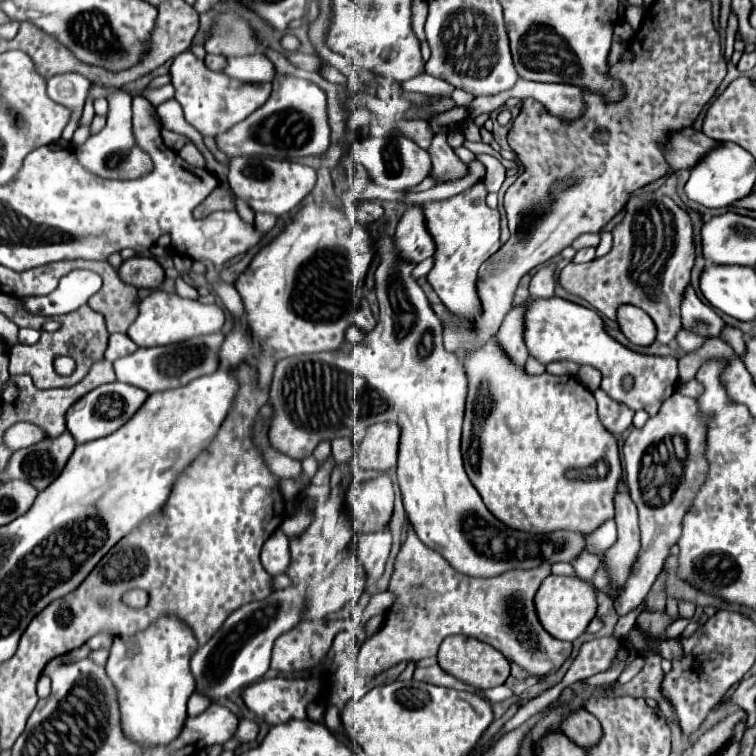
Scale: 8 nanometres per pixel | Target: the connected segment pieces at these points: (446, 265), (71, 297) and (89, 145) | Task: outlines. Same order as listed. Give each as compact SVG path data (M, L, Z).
M476 183L470 189L444 199L426 201L420 205L426 219L426 229L434 239L434 267L428 273L428 281L442 299L442 303L456 315L474 319L480 313L480 299L476 293L478 267L500 249L500 213L486 205L486 187Z
M74 269L68 275L60 279L58 289L44 297L22 297L18 299L28 313L44 315L44 317L56 317L70 311L76 311L80 305L84 305L98 289L102 287L102 279L84 269Z
M112 93L108 97L110 111L108 111L108 121L106 127L98 133L92 135L84 145L76 149L78 161L92 171L98 177L104 179L136 179L148 173L148 155L144 149L136 145L136 139L132 137L132 97L122 95L122 93Z

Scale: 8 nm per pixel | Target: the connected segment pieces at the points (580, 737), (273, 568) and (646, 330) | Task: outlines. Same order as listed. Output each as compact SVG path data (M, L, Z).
M578 709L562 719L562 733L568 735L576 745L590 747L600 739L602 727L598 719L592 717L586 709Z
M276 529L276 533L272 533L272 537L262 547L262 565L270 575L284 573L290 563L288 555L288 537L282 529Z
M622 305L622 309L618 309L618 325L626 335L626 339L634 345L648 347L656 341L654 321L642 309L636 309L632 305Z

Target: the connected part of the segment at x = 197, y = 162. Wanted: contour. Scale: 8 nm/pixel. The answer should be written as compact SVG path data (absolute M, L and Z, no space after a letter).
M188 143L188 145L184 145L182 149L180 149L180 153L178 153L188 165L194 165L194 167L204 167L204 157L202 157L202 153L196 149L196 145L194 143Z

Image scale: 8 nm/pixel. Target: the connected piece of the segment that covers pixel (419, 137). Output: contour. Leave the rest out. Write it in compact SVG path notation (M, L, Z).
M402 121L402 127L393 127L393 129L406 133L422 149L428 149L432 143L432 137L434 137L434 131L430 129L430 125L426 121Z

